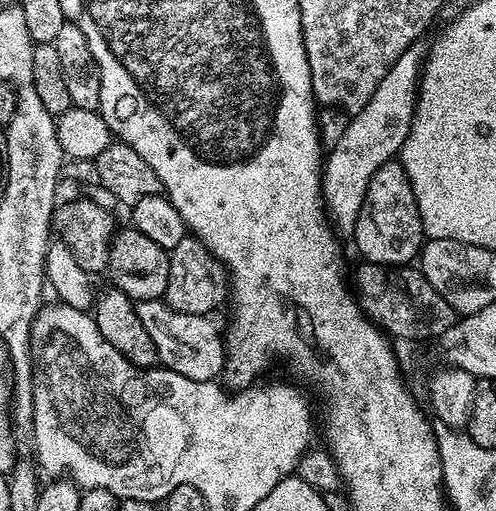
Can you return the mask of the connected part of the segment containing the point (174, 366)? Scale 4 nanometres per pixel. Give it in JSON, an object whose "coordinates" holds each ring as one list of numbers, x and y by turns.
{"coordinates":[[163,298,141,299,135,306,146,334,150,336,150,341,154,341,157,360,167,370,190,377,190,381,211,383,221,378,226,362,226,339,221,328,220,331,216,328,215,318,175,311]]}

